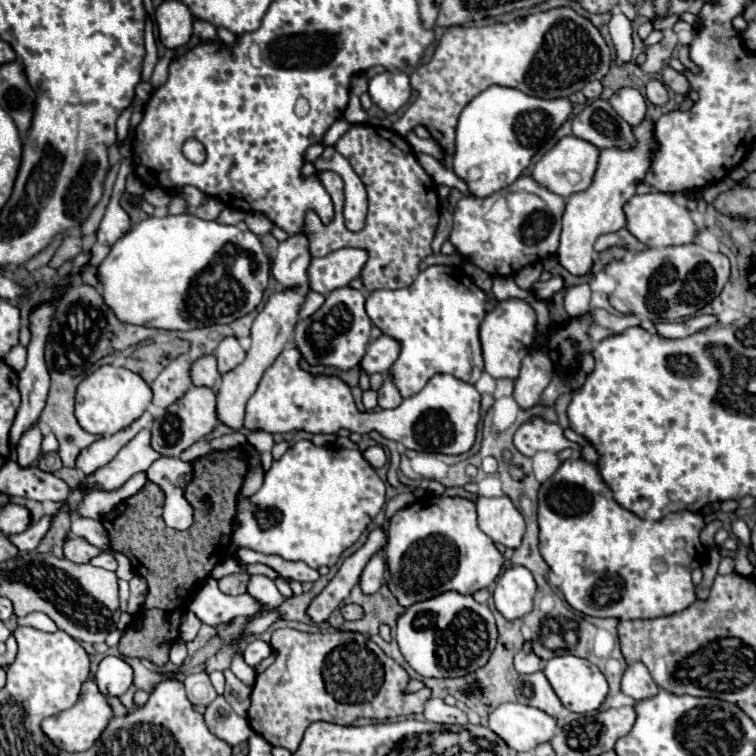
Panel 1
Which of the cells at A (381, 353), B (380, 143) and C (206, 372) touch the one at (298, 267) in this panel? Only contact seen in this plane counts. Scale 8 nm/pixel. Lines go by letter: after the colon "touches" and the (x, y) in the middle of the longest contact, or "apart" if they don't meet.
A: apart
B: touches (307, 242)
C: apart

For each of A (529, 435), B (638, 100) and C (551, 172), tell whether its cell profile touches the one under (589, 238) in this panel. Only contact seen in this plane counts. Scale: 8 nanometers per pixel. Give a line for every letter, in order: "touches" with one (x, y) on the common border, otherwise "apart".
A: apart
B: touches (641, 121)
C: touches (591, 180)

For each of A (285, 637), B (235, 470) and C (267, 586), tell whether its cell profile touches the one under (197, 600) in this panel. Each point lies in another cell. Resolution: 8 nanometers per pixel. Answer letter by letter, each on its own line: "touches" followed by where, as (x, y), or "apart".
A: apart
B: touches (195, 591)
C: touches (256, 600)

